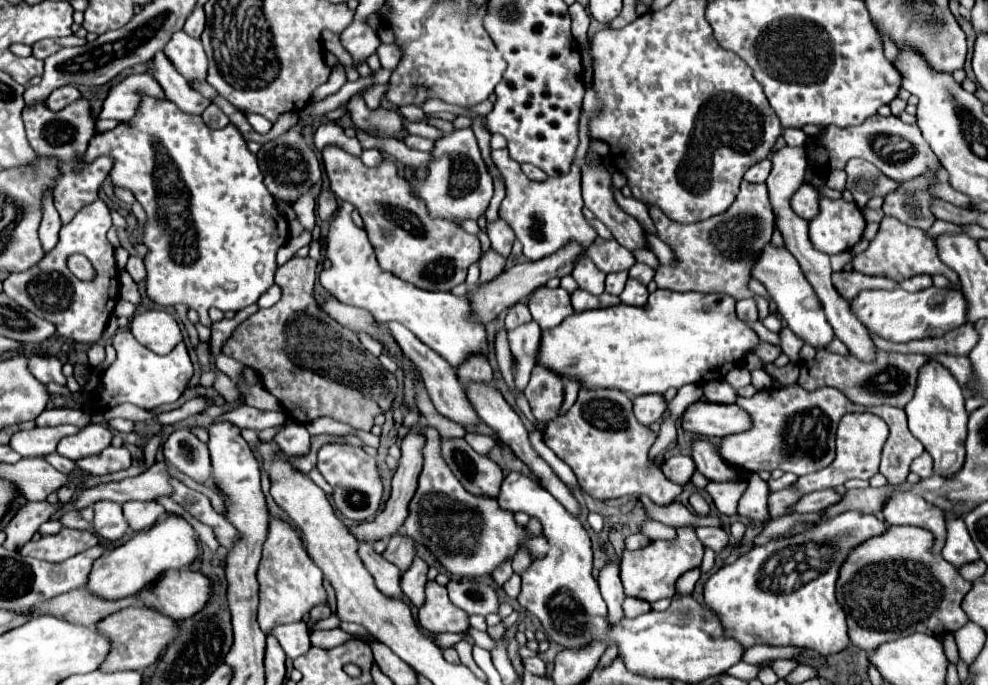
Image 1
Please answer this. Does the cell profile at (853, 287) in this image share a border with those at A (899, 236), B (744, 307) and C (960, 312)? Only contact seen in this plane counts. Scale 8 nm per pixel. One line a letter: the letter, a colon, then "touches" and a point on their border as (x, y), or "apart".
A: touches (875, 274)
B: apart
C: touches (874, 289)

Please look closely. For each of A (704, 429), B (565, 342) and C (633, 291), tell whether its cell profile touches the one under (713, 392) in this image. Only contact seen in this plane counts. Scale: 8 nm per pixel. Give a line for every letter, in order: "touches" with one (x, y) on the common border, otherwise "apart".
A: touches (719, 403)
B: touches (713, 380)
C: apart

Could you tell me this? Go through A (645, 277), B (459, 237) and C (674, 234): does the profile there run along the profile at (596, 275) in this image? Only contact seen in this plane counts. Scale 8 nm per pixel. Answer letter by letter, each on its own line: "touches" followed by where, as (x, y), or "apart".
A: apart
B: apart
C: apart

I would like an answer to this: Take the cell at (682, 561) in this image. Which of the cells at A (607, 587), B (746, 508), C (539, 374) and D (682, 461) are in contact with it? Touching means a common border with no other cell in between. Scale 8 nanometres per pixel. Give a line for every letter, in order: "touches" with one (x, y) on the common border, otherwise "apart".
A: touches (621, 579)
B: apart
C: apart
D: apart

